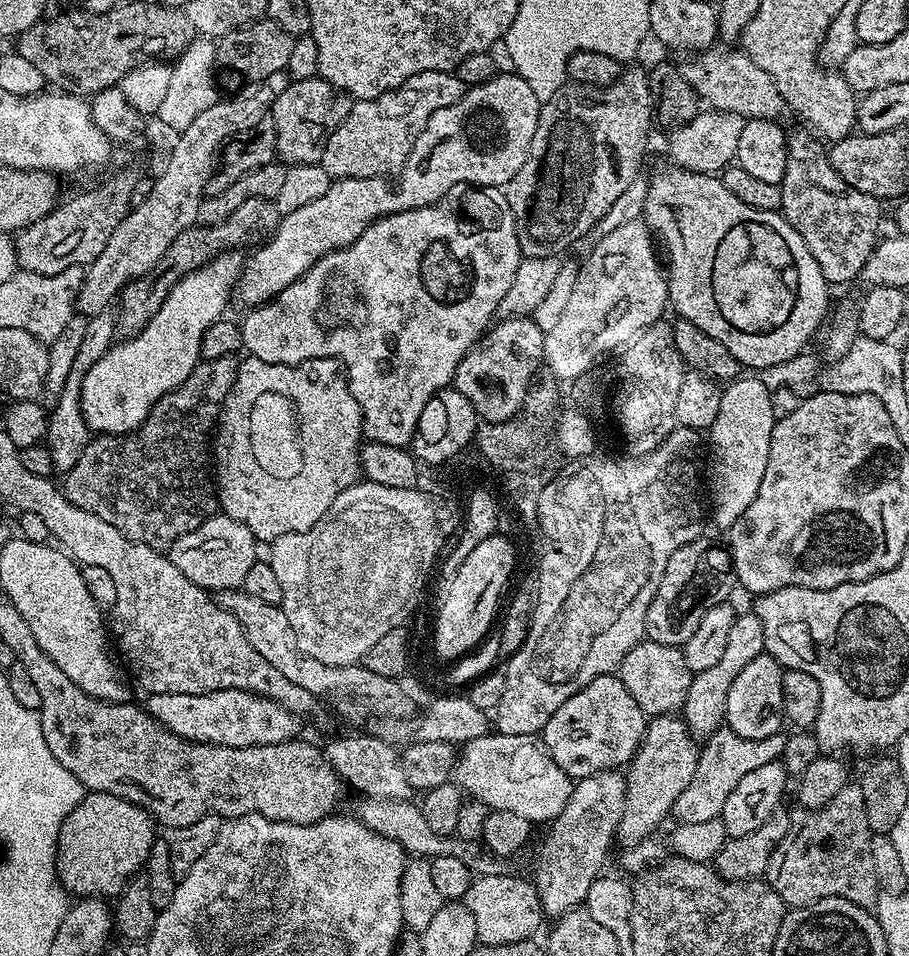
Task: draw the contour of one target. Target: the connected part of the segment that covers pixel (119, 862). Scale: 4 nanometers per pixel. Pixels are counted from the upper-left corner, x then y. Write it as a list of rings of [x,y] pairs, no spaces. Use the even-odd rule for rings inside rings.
[[[88,792],[80,805],[62,822],[56,843],[56,873],[65,892],[76,898],[115,898],[123,892],[129,879],[148,863],[152,845],[158,839],[158,825],[149,812],[114,794]]]

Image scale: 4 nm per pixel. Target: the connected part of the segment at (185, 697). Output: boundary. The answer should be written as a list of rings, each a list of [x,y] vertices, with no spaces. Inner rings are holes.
[[[217,688],[210,694],[174,694],[157,692],[147,697],[146,710],[166,730],[178,734],[187,740],[199,744],[217,744],[218,746],[266,746],[287,740],[297,739],[301,735],[301,721],[286,706],[274,702],[269,696],[255,696],[253,692],[243,692],[233,688]]]

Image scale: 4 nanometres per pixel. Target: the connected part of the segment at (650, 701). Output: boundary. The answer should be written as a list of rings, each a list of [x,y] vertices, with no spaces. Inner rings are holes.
[[[645,638],[622,658],[618,675],[626,690],[630,690],[630,698],[638,702],[645,717],[651,718],[676,714],[683,709],[694,674],[686,666],[683,647],[662,646],[662,642]]]

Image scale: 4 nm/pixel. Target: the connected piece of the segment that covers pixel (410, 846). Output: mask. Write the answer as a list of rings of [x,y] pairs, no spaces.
[[[364,798],[361,801],[354,812],[355,819],[363,822],[370,830],[374,830],[374,834],[382,834],[382,838],[390,838],[394,842],[398,842],[398,846],[402,846],[405,853],[411,854],[413,857],[449,856],[450,858],[462,858],[462,862],[466,862],[466,866],[470,866],[470,870],[476,876],[498,874],[502,870],[501,861],[481,847],[479,843],[461,840],[455,835],[434,834],[434,830],[430,830],[430,825],[426,822],[426,818],[422,818],[419,803],[413,802],[411,799],[374,800]]]

